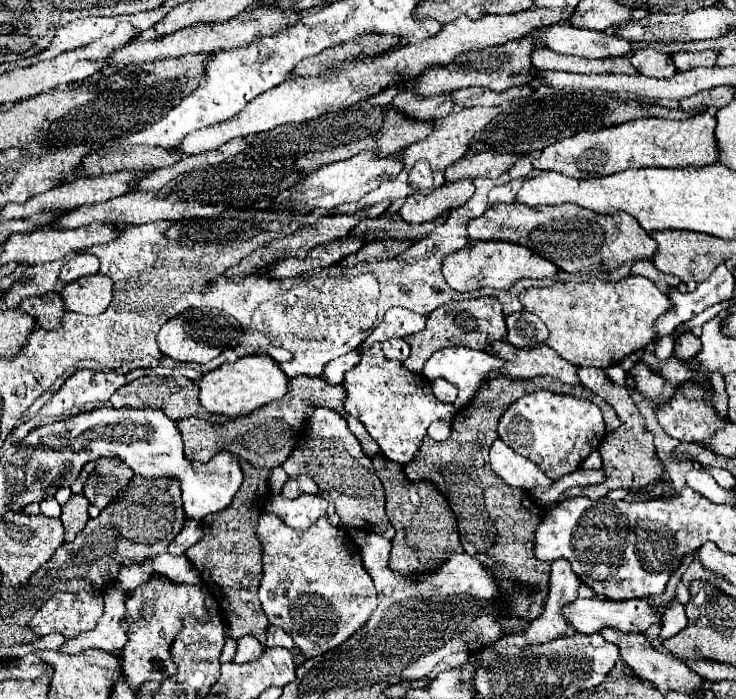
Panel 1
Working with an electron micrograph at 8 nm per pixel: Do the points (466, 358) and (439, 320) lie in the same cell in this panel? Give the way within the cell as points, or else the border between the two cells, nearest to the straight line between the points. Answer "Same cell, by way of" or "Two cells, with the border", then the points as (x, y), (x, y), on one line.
Two cells, with the border (422, 374), (425, 363), (437, 351), (440, 351), (441, 349), (446, 349), (450, 346), (469, 346), (473, 349), (486, 350)

